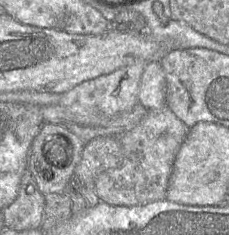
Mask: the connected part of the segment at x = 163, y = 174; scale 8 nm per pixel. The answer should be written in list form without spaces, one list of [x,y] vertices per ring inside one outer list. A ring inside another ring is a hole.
[[[167,106],[149,110],[138,125],[121,134],[121,164],[96,178],[95,191],[100,201],[115,206],[136,206],[166,199],[173,162],[188,131],[189,128]]]

